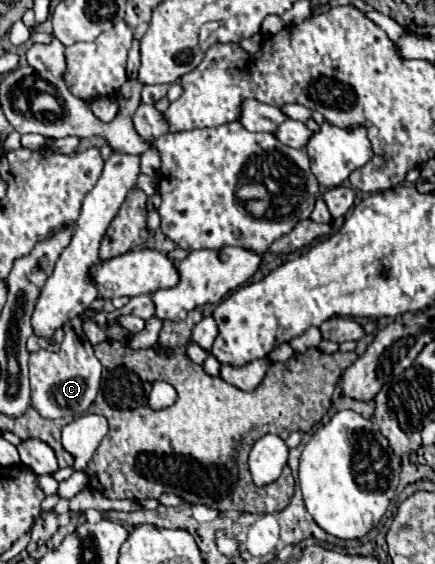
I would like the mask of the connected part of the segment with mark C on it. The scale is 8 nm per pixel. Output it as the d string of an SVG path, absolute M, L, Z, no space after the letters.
M133 296L123 308L113 310L93 310L87 308L81 314L77 314L71 322L63 324L65 338L57 352L51 350L37 350L31 352L29 358L29 378L31 378L31 406L43 416L43 418L73 418L83 414L95 400L99 386L101 386L101 362L93 354L93 346L87 340L83 332L83 320L91 318L91 322L99 324L103 330L107 330L111 324L117 324L121 316L133 314L143 320L149 320L153 316L155 308L149 296Z

